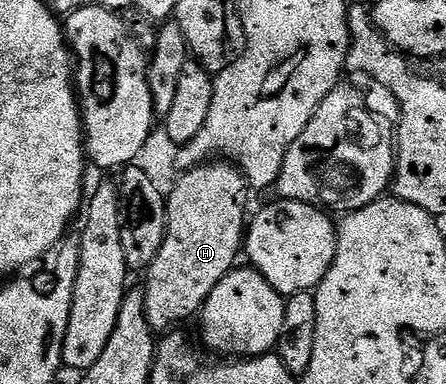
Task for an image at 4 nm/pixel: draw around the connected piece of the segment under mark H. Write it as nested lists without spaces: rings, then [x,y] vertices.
[[[208,160],[198,166],[190,167],[175,178],[166,195],[167,235],[161,244],[161,252],[157,252],[153,264],[145,271],[147,286],[142,289],[145,316],[152,330],[167,332],[178,327],[175,325],[185,321],[190,314],[198,315],[203,309],[205,300],[213,292],[213,288],[229,271],[236,269],[238,262],[235,261],[238,260],[239,254],[241,258],[241,251],[245,246],[243,205],[247,202],[247,185],[249,185],[247,175],[227,160]]]

